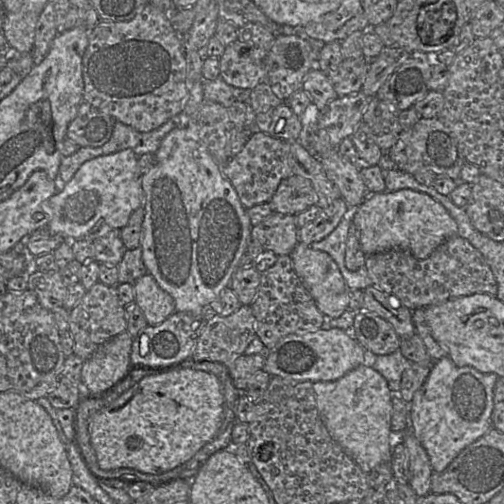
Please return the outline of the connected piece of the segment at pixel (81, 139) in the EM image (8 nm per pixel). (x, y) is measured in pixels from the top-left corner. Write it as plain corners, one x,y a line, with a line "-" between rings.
84,101
69,123
66,137
80,147
101,146
112,136
116,119

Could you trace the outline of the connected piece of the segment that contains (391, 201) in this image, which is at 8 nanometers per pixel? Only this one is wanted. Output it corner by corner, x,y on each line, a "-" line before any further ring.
409,189
369,195
355,212
352,225
358,232
362,251
368,256
401,249
424,260
458,234
456,221
442,204
425,193

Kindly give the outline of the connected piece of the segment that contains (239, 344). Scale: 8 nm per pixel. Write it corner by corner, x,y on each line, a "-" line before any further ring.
242,305
233,314
210,318
190,357
193,361
231,362
243,355
256,337
255,317
251,305

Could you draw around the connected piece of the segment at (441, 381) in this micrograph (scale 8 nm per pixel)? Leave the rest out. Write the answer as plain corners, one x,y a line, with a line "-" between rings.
448,356
434,361
427,379
409,406
410,426
427,453
433,472
443,471
465,447
490,430
493,390
498,379
494,373
481,373
470,366
457,367

